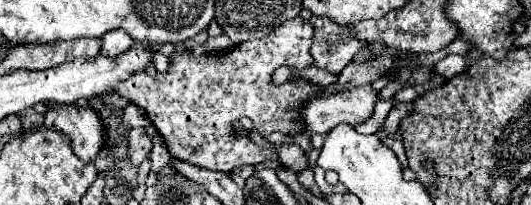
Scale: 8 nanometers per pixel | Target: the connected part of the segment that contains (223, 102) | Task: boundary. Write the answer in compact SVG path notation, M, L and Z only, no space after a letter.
M297 16L273 30L269 38L243 42L221 54L203 54L199 58L191 56L189 50L173 54L171 66L165 74L157 74L155 78L145 72L135 74L129 82L121 82L121 86L117 86L117 94L129 98L135 106L147 112L151 124L165 138L169 154L181 162L207 170L231 172L231 168L243 164L277 160L277 152L273 148L261 148L245 136L237 136L231 124L247 116L259 132L299 134L297 126L291 124L293 120L297 122L299 114L289 110L305 106L321 92L323 86L305 80L289 80L277 86L271 82L271 74L279 66L291 66L297 70L311 66L311 36L311 24Z

